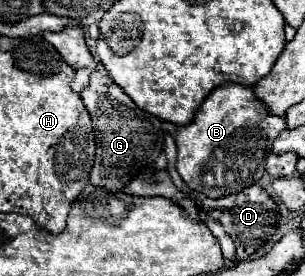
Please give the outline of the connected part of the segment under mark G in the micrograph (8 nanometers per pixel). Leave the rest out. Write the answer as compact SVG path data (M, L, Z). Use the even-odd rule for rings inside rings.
M98 69L98 73L92 73L90 85L80 93L94 129L96 139L96 157L90 171L88 183L94 187L104 187L108 191L122 191L132 177L138 173L138 169L152 165L158 155L164 149L164 121L138 109L134 101L110 81L106 69Z

